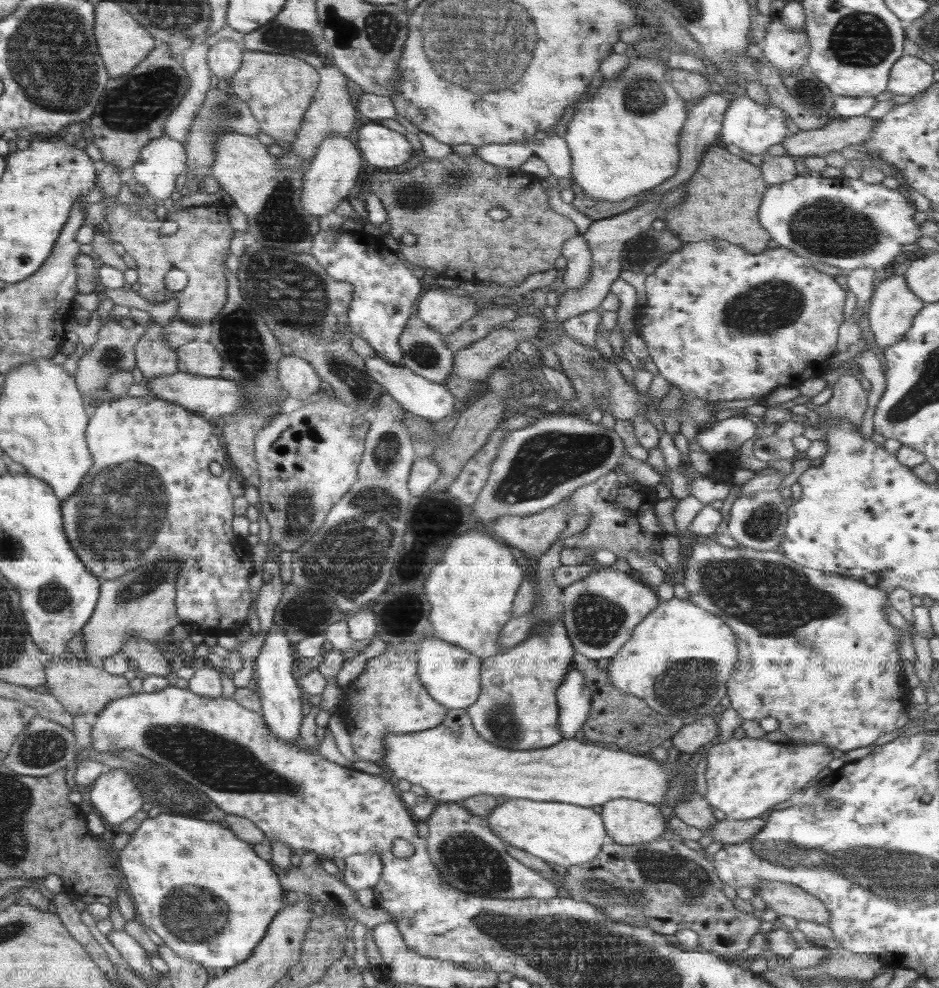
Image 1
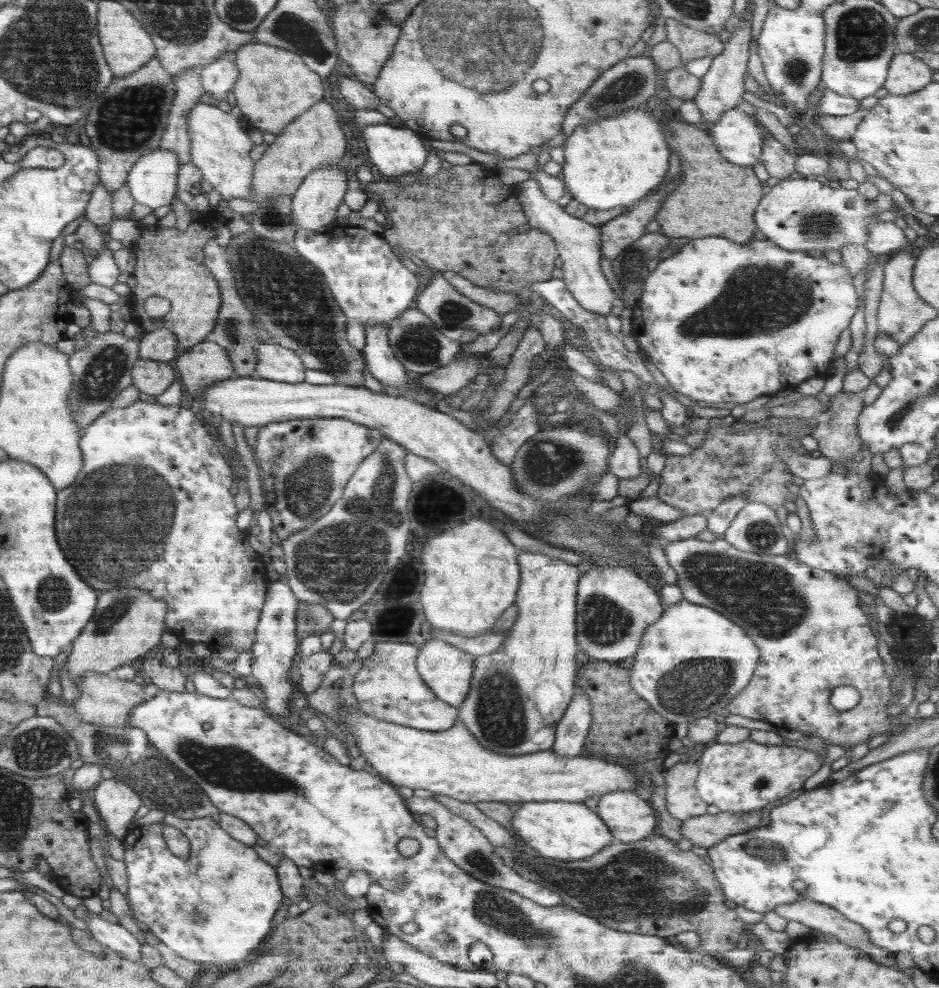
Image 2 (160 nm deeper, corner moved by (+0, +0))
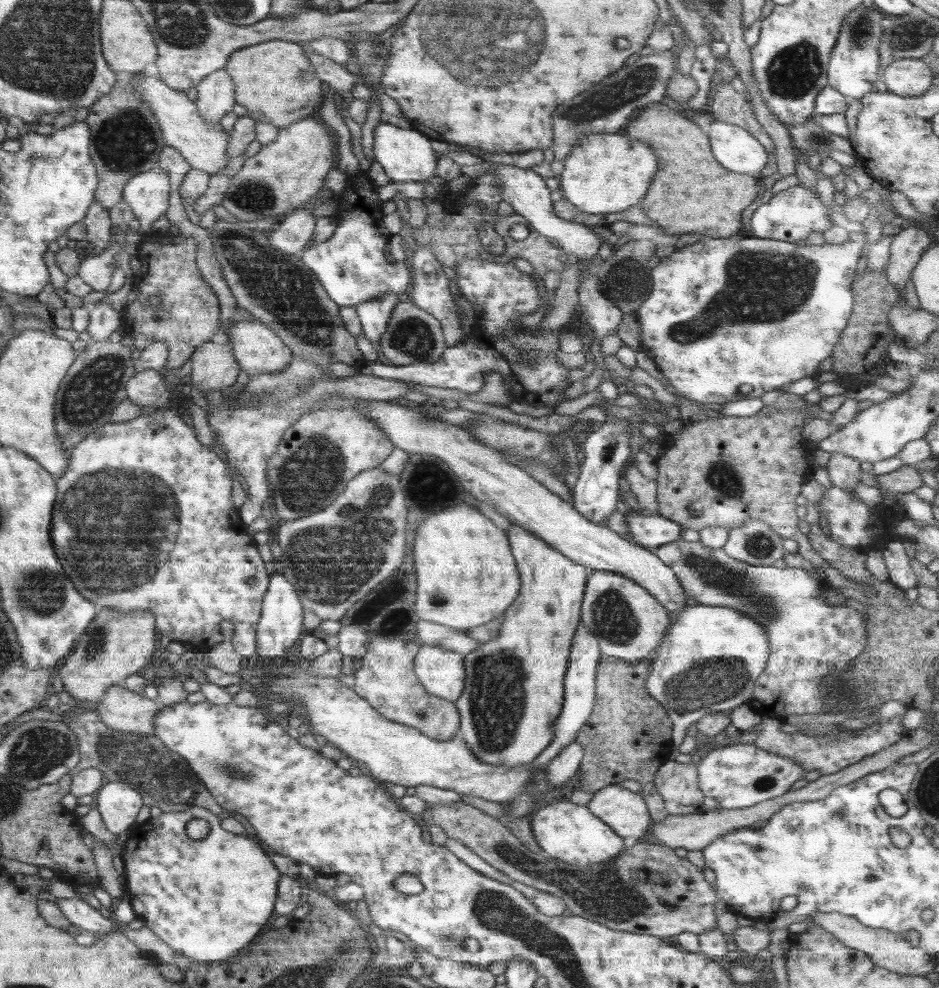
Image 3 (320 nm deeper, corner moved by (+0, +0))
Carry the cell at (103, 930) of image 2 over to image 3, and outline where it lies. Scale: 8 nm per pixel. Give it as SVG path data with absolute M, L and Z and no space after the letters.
M79 899L57 900L57 905L60 907L62 914L70 920L74 929L84 931L97 932L100 935L107 935L112 930L114 921L109 918L109 913L94 909L88 903L82 902Z

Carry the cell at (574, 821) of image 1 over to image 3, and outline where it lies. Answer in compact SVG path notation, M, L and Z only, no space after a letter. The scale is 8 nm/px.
M565 799L542 807L530 814L532 832L539 847L552 858L582 867L610 862L625 851L628 841L618 836L612 828L602 822L586 808Z

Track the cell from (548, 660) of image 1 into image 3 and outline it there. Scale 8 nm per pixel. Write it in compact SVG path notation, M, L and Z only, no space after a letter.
M512 525L512 528L507 532L507 536L510 538L511 552L515 553L515 564L519 566L520 576L523 577L523 588L520 591L519 598L515 599L515 602L504 612L504 620L499 624L498 636L487 644L483 644L482 648L476 648L474 652L470 652L466 656L466 686L463 694L453 703L458 706L461 718L458 735L466 741L467 747L476 757L479 757L486 764L493 764L494 766L523 766L523 764L530 764L538 758L554 740L554 722L562 714L563 704L566 702L567 667L570 665L571 646L575 640L576 627L581 622L581 604L583 603L589 571L546 544L544 540L540 540L540 537L536 537L526 530L518 528L518 526Z

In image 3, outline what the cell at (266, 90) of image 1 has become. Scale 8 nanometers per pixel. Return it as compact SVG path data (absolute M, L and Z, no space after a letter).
M269 40L242 48L224 68L235 87L235 101L246 107L246 116L280 129L306 118L322 102L322 82L298 43Z

